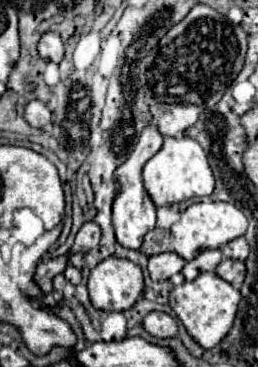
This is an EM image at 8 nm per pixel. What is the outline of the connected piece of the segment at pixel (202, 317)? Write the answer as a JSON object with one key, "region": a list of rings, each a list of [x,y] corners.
{"region":[[[218,249],[202,251],[198,257],[194,257],[192,261],[184,265],[182,275],[186,281],[170,293],[170,307],[174,309],[178,319],[184,323],[188,333],[204,349],[212,349],[228,335],[238,311],[238,303],[240,303],[238,289],[234,289],[228,281],[220,279],[216,273],[204,273],[204,271],[216,271],[218,261],[222,261],[222,253]]]}

